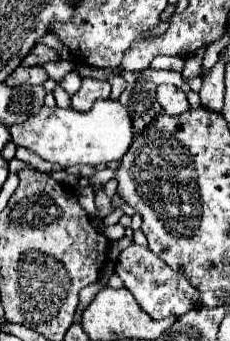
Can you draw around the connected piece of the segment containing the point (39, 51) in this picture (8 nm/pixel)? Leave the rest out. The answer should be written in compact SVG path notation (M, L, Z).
M35 44L33 52L29 52L29 56L25 56L25 62L21 62L21 66L43 66L49 60L59 60L57 52L49 46Z

